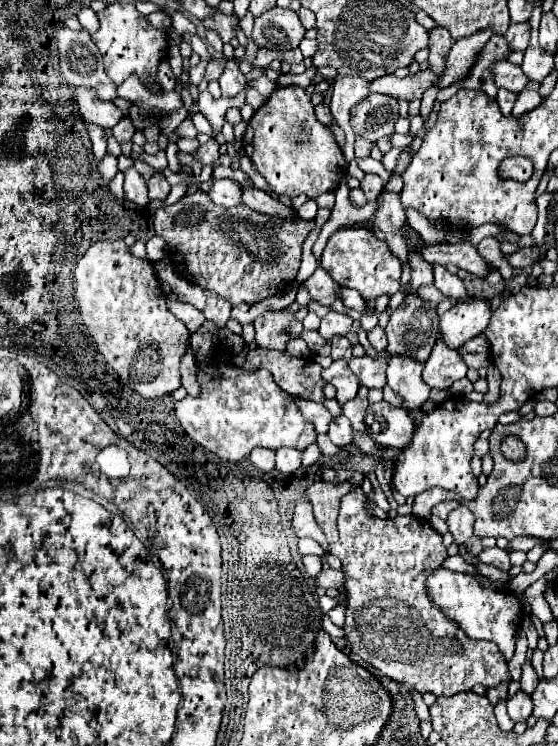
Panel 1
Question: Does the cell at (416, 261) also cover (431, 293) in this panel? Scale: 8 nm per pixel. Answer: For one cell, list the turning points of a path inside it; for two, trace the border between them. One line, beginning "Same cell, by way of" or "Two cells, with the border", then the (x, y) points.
Two cells, with the border (416, 294), (416, 291), (420, 287), (430, 286), (431, 284), (433, 284)

